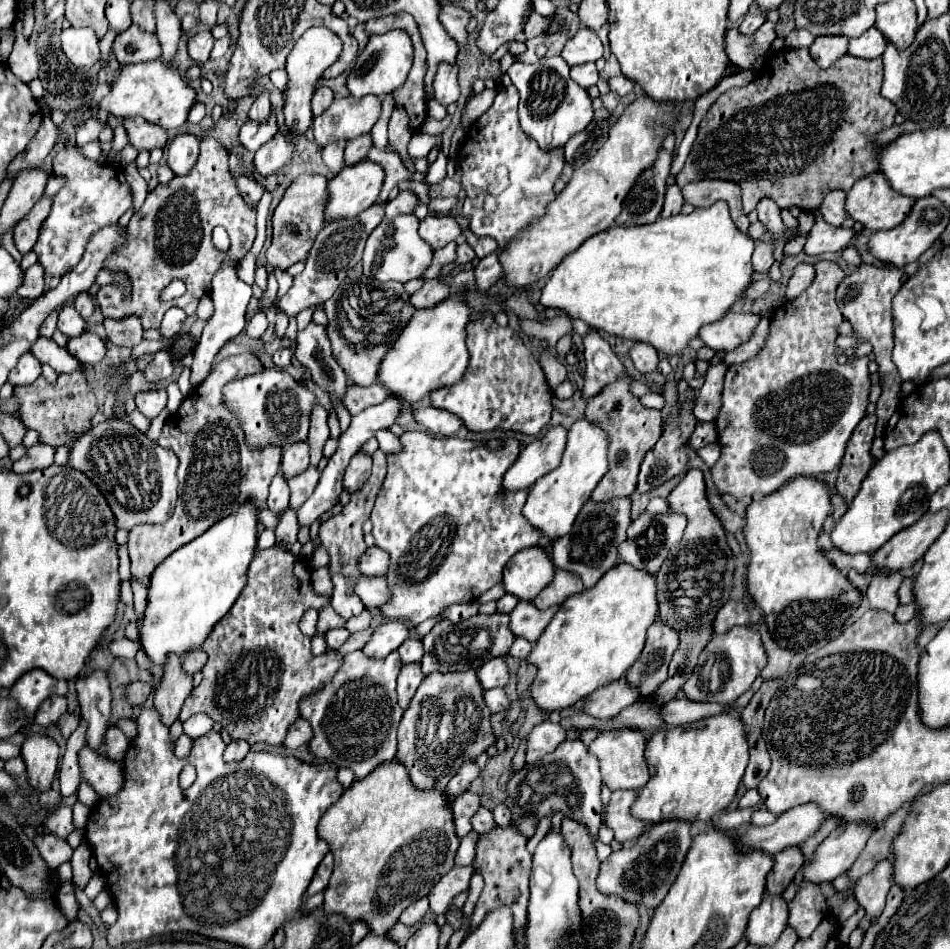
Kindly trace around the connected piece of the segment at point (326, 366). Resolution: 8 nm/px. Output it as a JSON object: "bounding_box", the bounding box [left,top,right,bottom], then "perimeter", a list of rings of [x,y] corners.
{"bounding_box":[296,323,348,437],"perimeter":[[[310,323],[306,329],[298,331],[298,337],[296,337],[296,359],[310,369],[312,373],[312,381],[324,389],[330,397],[330,403],[332,403],[332,409],[328,411],[328,427],[330,427],[330,437],[340,437],[340,425],[338,425],[338,415],[336,415],[336,407],[334,407],[334,401],[338,401],[340,405],[344,405],[344,395],[346,395],[346,389],[348,389],[348,377],[346,377],[346,371],[338,365],[338,361],[334,359],[332,355],[332,347],[328,343],[328,335],[326,335],[326,327],[324,325],[314,325]]]}

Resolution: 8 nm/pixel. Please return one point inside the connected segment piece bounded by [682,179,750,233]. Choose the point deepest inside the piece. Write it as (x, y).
(705, 192)

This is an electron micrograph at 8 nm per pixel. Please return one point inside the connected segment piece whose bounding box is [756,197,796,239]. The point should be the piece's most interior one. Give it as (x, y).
(768, 212)

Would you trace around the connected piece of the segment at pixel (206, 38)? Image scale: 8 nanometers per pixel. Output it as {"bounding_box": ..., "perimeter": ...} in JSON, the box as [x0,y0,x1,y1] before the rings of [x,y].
{"bounding_box":[188,31,214,63],"perimeter":[[[198,31],[188,41],[188,53],[196,63],[206,63],[214,47],[214,37],[210,31]]]}

